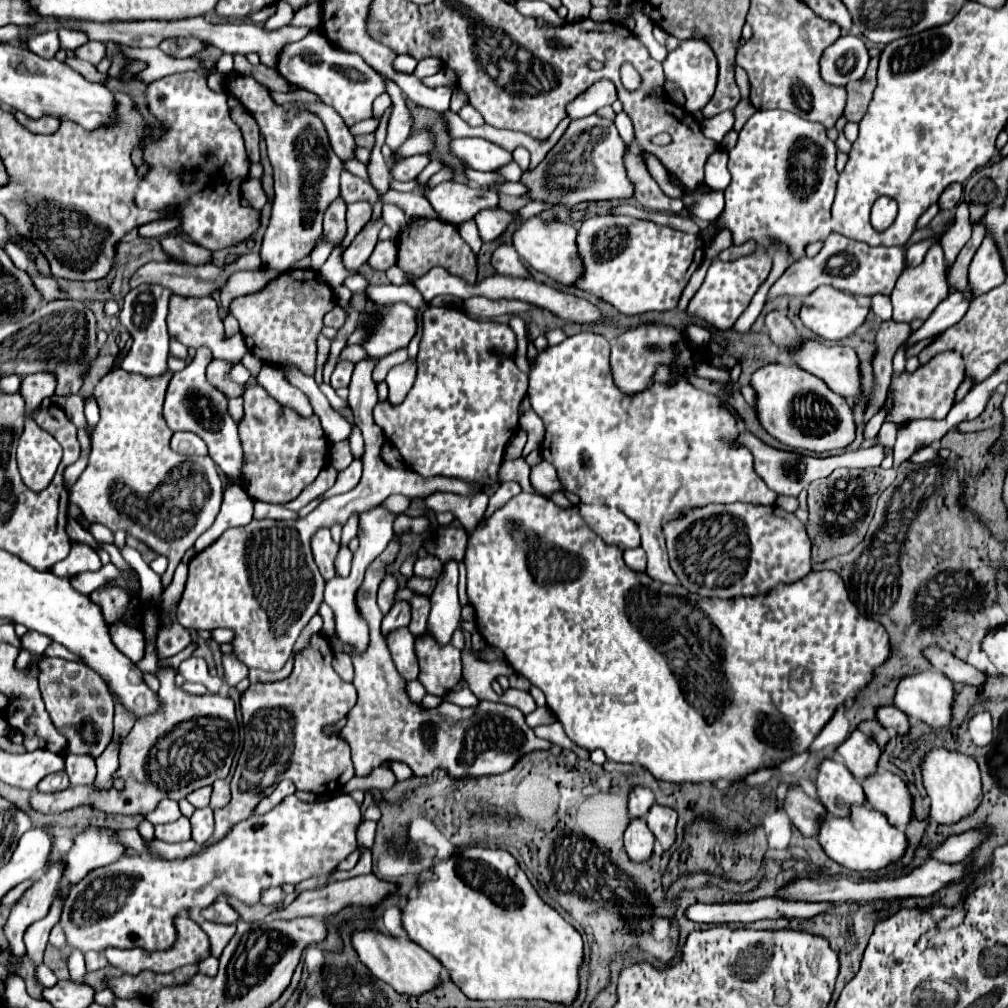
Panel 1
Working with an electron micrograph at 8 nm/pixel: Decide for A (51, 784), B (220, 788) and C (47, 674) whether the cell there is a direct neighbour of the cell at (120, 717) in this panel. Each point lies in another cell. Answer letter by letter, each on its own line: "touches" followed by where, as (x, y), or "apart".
A: apart
B: apart
C: touches (113, 713)

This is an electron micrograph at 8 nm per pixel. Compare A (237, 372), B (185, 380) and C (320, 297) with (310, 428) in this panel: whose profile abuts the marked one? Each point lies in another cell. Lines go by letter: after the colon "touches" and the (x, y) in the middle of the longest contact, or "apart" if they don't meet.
A: touches (248, 370)
B: touches (242, 450)
C: touches (256, 357)

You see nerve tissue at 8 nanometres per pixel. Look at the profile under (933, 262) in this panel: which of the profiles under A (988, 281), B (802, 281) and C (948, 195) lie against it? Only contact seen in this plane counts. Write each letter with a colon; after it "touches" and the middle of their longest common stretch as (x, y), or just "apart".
A: apart
B: touches (897, 280)
C: apart

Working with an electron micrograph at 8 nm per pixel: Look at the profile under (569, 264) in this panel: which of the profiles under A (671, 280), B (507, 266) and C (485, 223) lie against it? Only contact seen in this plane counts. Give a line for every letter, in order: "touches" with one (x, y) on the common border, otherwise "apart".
A: touches (582, 257)
B: touches (518, 254)
C: touches (528, 217)

